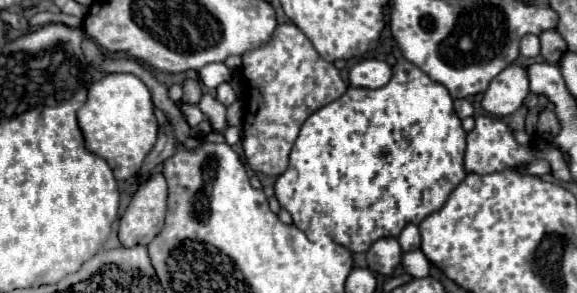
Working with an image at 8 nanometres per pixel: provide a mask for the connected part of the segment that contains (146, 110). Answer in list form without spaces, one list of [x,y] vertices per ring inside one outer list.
[[[107,74],[87,90],[85,104],[77,110],[77,122],[85,138],[85,148],[101,156],[117,180],[127,180],[139,172],[143,158],[157,140],[157,118],[149,88],[133,74]]]

